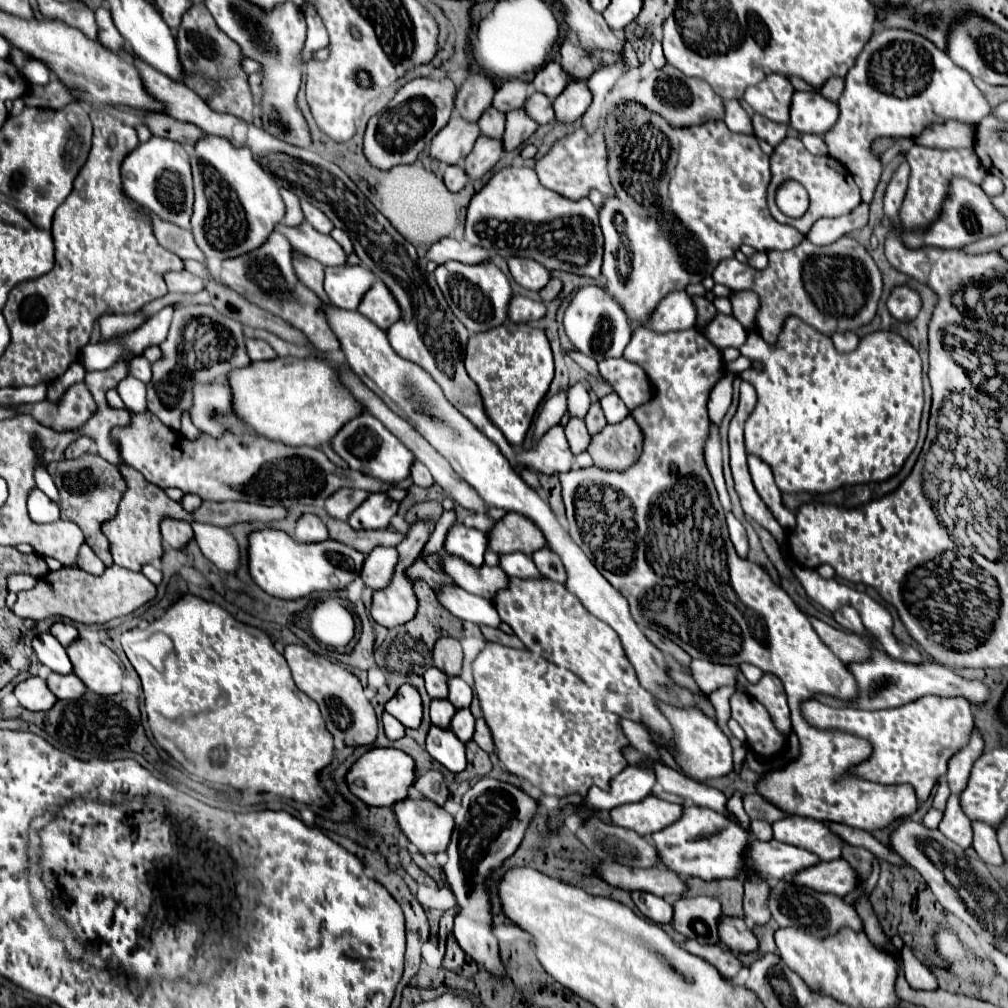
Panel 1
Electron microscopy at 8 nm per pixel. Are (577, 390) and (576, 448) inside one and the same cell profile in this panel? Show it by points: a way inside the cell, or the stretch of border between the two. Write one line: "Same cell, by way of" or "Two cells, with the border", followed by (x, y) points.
Two cells, with the border (567, 419), (584, 419)

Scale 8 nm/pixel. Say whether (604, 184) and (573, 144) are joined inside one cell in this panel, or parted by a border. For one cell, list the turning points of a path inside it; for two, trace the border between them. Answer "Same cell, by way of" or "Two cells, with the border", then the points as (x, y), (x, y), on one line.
Same cell, by way of (591, 160)

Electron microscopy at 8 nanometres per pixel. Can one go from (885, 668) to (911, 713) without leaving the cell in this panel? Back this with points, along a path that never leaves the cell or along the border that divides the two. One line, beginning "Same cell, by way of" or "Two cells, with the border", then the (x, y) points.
Two cells, with the border (845, 707), (874, 711), (902, 707), (907, 703), (913, 703), (913, 701), (926, 696), (962, 697), (964, 699)

